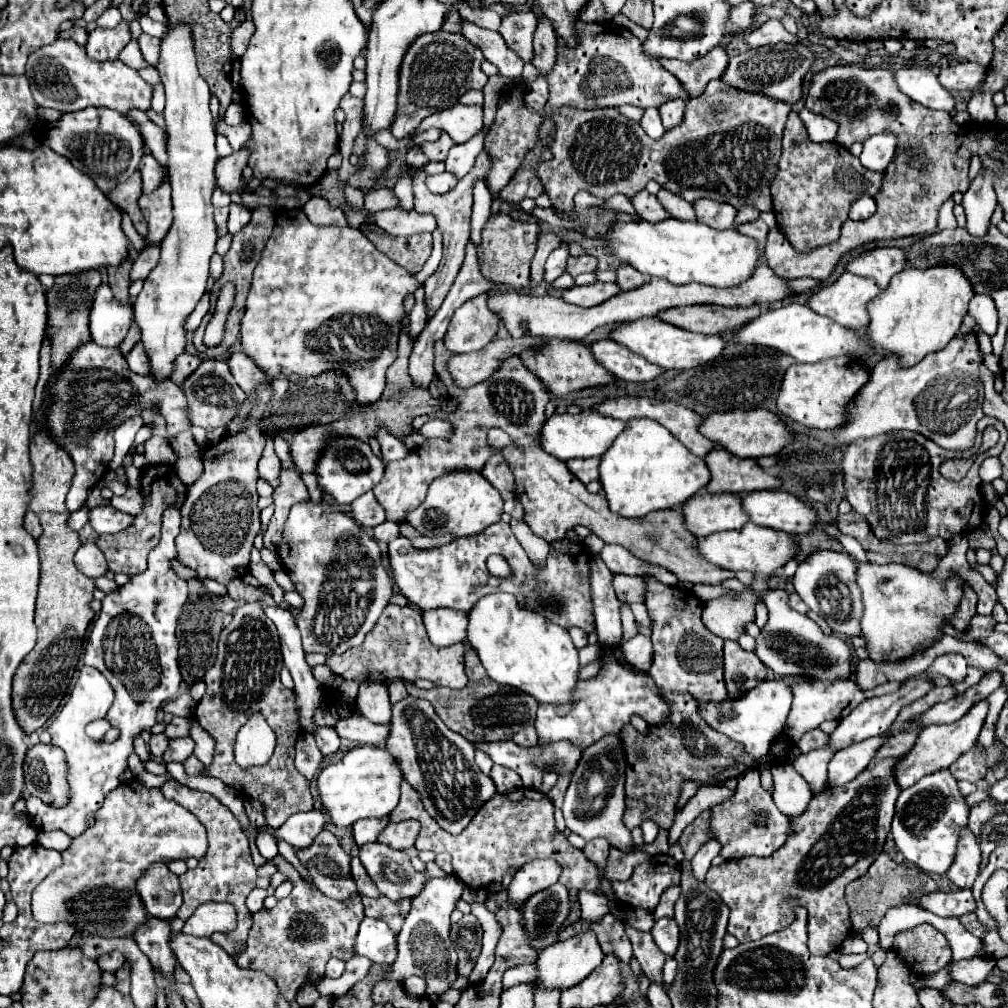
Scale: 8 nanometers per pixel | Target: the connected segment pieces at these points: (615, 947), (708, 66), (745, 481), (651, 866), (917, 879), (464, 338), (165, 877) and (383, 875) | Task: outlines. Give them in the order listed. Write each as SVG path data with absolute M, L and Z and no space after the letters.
M605 914L599 922L587 923L588 921L578 921L576 926L571 924L559 930L558 938L560 941L567 940L581 932L595 932L599 938L599 944L605 954L615 954L621 962L631 962L633 952L631 952L631 942L627 934L623 932L623 924L619 918L613 914Z
M717 46L713 48L707 56L697 58L695 62L681 62L681 60L671 60L671 58L661 58L659 64L669 70L673 76L679 78L683 88L689 92L689 96L701 96L709 80L719 80L729 64L727 52Z
M723 448L707 454L707 466L711 470L707 492L749 494L753 490L777 490L781 486L781 480L765 474L755 460L733 456Z
M657 854L647 864L639 864L627 882L613 882L615 896L627 906L641 906L653 912L667 886L679 884L681 866L671 858Z
M881 854L877 856L875 864L871 864L869 872L857 880L853 880L847 890L845 890L845 898L847 898L847 904L849 904L849 910L851 910L851 924L853 924L853 930L863 930L867 926L879 926L879 920L881 916L895 904L901 904L905 896L913 894L915 890L919 892L933 892L937 886L935 886L935 880L921 872L919 868L907 868L905 864L897 864L893 862L887 854Z
M481 294L455 310L443 342L453 354L475 352L495 338L497 328L499 318L487 308L487 294Z
M155 864L145 876L141 876L141 880L137 880L137 890L147 912L161 920L171 920L183 904L179 878L171 874L165 864Z
M373 842L361 846L359 858L379 892L389 900L413 898L425 886L427 876L411 866L411 860L403 850Z

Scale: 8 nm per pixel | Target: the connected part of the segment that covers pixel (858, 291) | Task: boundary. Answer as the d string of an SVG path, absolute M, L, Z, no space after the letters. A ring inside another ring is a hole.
M845 272L837 282L819 288L809 298L809 308L843 326L861 330L869 326L867 304L879 294L881 288L871 278Z

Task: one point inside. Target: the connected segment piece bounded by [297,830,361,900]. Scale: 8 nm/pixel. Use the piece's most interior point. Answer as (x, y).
(328, 863)

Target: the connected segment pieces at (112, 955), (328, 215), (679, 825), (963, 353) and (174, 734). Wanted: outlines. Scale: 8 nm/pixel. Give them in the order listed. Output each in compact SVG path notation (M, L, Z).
M109 952L109 954L105 954L105 956L101 956L99 960L99 966L105 970L105 972L117 972L123 964L125 964L125 956L121 954L121 952Z
M311 198L305 206L303 206L305 216L317 224L317 226L338 226L346 227L347 220L345 214L341 210L329 208L329 204L323 198Z
M724 784L701 786L697 794L689 799L683 807L683 811L676 814L674 827L669 830L669 845L678 841L685 827L698 817L702 811L711 809L733 794L734 791L728 789Z
M975 332L957 334L941 352L933 352L925 356L925 360L921 360L913 368L901 368L897 364L897 356L885 356L871 370L869 384L861 390L861 394L853 400L849 408L849 424L841 426L835 438L839 442L851 444L857 438L871 438L891 430L913 430L931 438L935 444L939 444L945 450L953 450L953 452L971 450L977 434L977 422L983 418L981 404L985 394L983 394L983 382L979 378L981 362L983 362L983 354L979 350Z
M173 716L171 724L165 728L165 736L167 738L181 738L181 736L189 736L189 718L179 718L179 716Z

